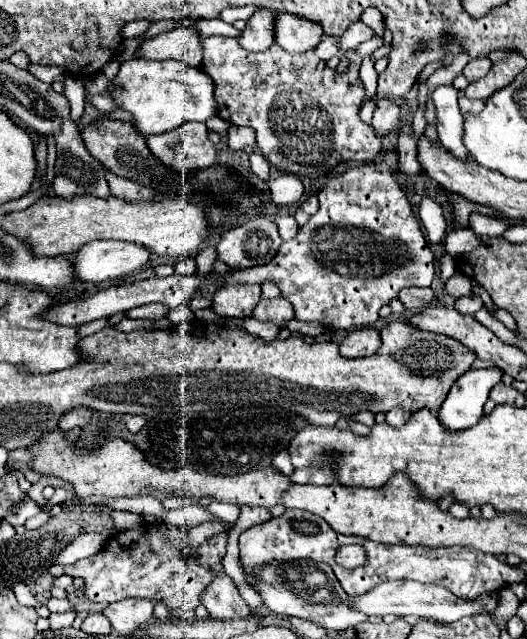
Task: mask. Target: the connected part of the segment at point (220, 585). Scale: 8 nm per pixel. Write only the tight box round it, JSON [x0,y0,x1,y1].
[201,572,251,620]

